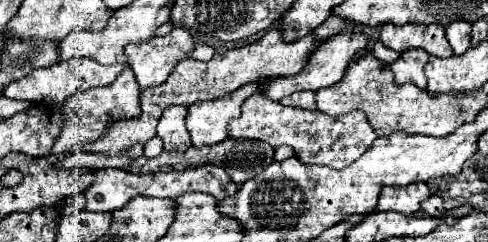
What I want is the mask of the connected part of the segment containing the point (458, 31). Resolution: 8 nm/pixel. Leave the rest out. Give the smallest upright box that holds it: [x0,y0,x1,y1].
[445,21,471,55]

